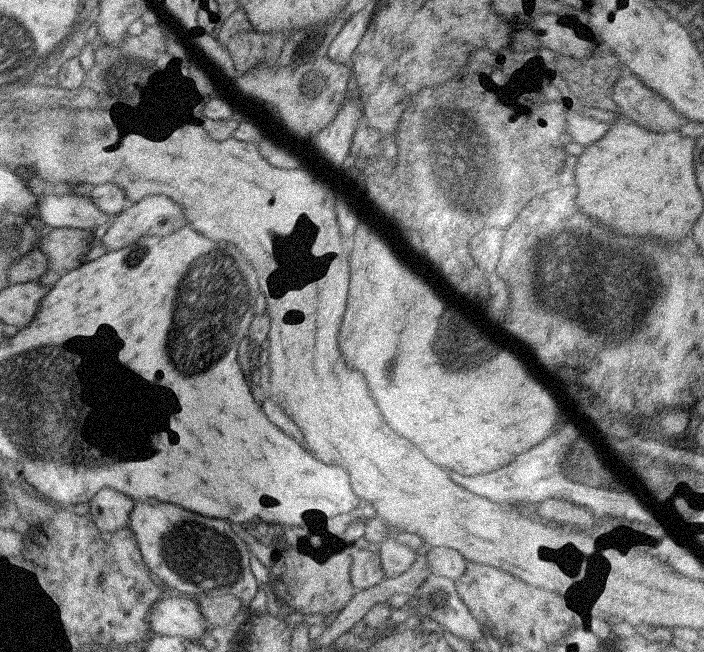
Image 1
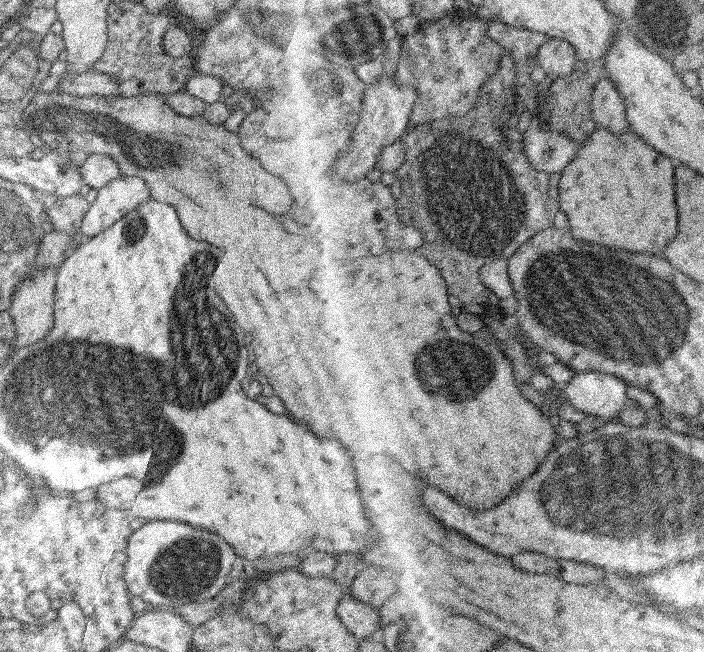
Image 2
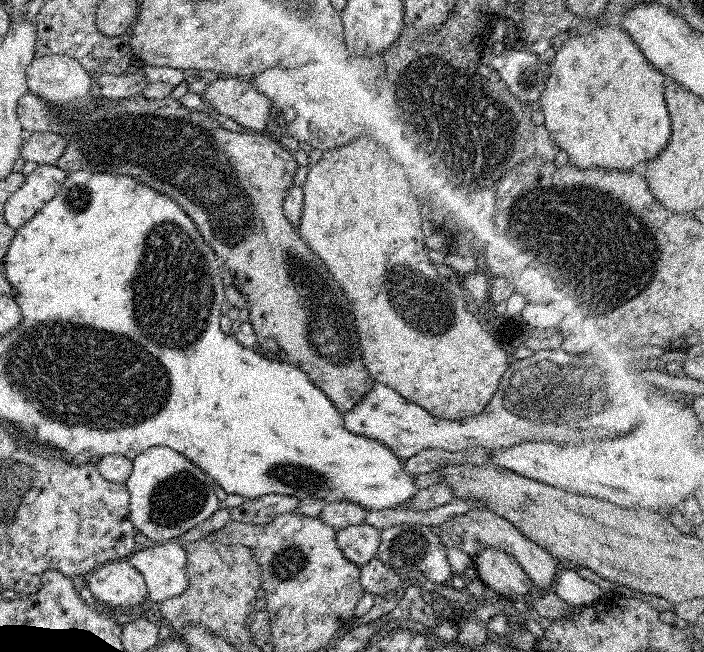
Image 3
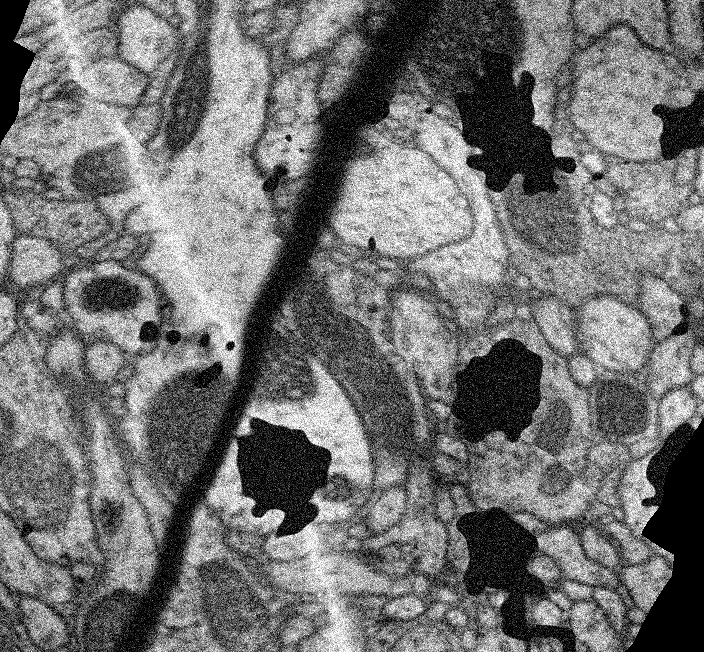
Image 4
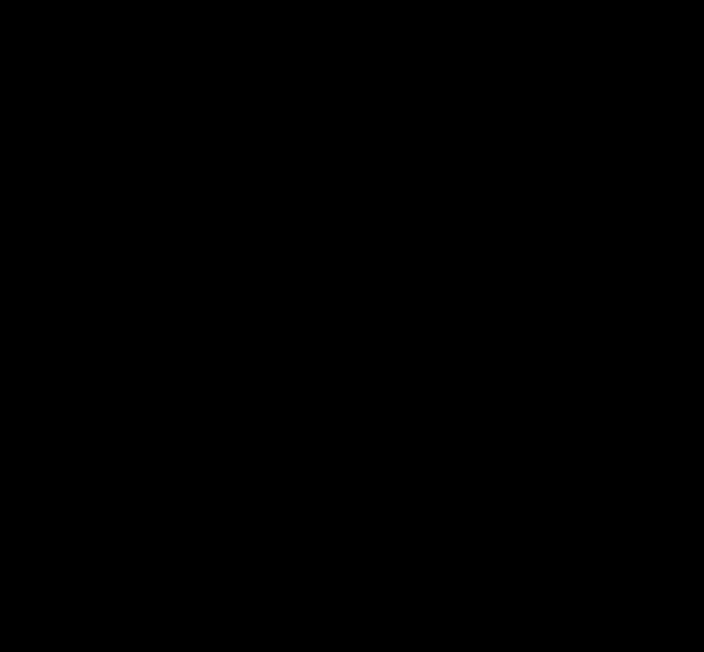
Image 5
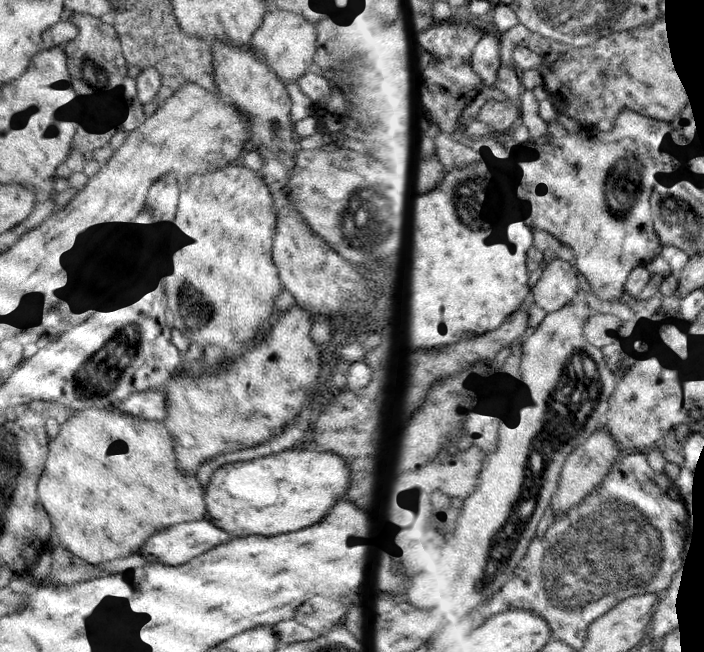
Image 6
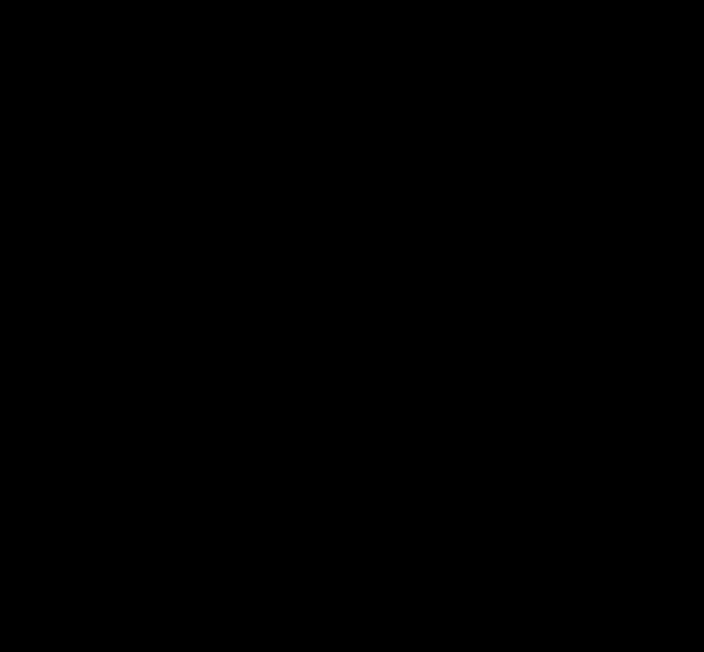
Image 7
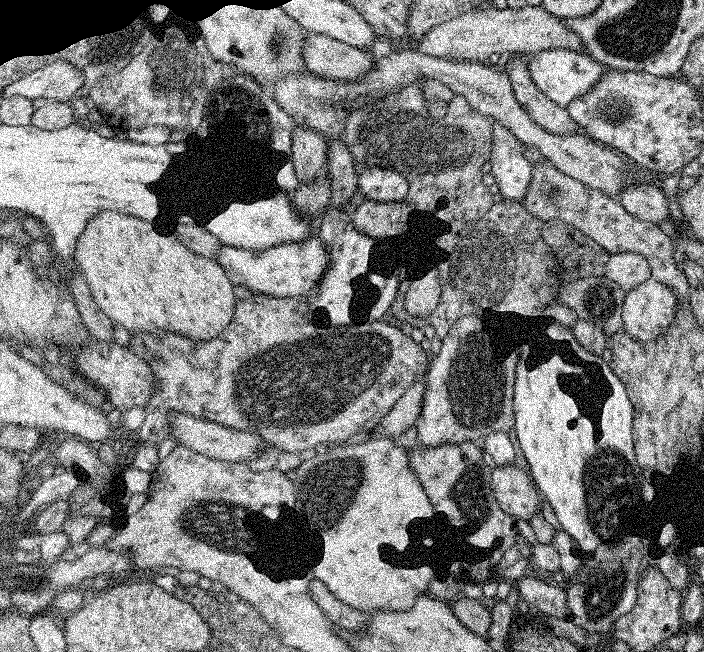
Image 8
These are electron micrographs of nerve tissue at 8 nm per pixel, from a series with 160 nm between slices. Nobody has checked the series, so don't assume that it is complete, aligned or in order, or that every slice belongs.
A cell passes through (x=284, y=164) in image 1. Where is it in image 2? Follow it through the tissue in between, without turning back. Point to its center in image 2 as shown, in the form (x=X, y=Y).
(x=256, y=136)

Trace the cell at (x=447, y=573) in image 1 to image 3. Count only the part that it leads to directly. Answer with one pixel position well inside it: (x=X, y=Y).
(x=485, y=528)

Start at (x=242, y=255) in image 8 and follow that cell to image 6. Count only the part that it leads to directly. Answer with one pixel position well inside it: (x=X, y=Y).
(x=176, y=548)

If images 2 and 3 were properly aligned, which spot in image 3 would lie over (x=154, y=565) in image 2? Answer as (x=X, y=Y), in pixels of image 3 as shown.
(x=133, y=499)

